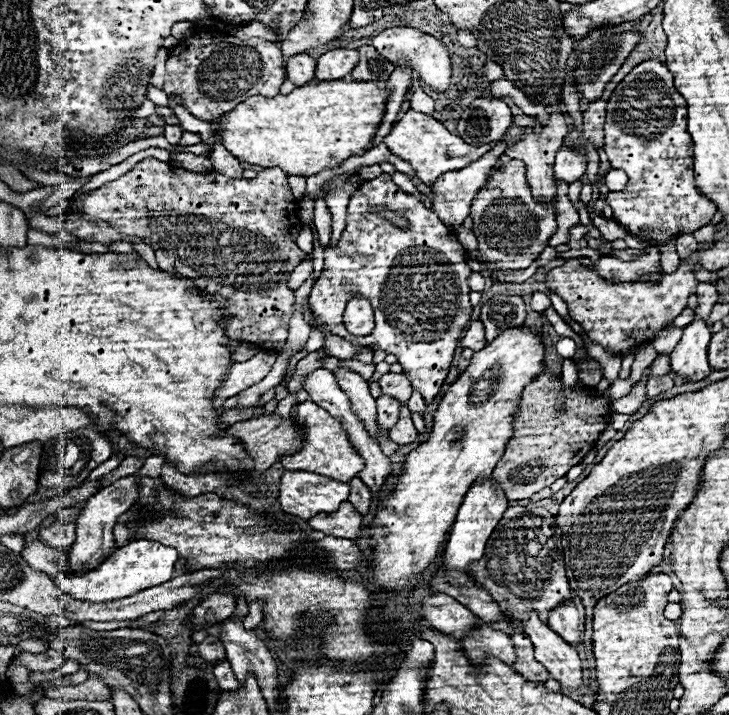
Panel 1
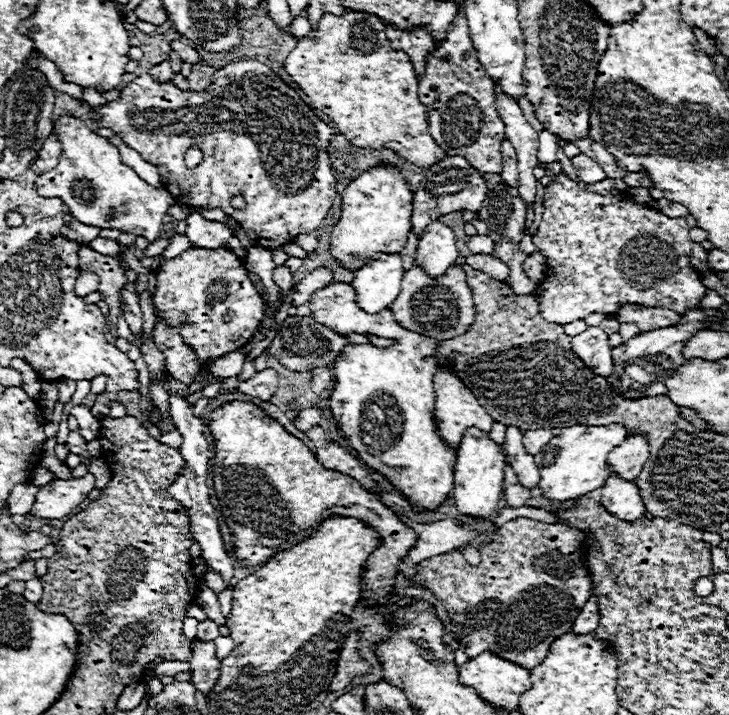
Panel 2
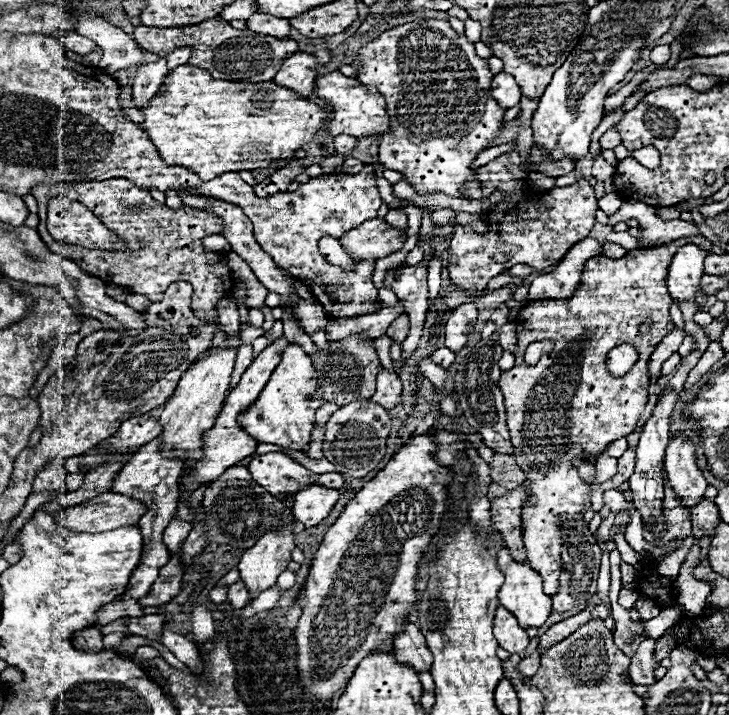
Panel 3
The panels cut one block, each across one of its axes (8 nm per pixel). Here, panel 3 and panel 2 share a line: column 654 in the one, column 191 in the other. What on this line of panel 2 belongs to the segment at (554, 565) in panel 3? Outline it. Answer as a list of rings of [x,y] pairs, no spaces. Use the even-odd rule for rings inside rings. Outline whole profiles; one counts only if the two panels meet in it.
[[[188,248],[184,254],[168,262],[162,262],[156,274],[154,302],[156,302],[156,308],[164,314],[164,318],[168,318],[168,322],[172,322],[172,326],[176,326],[180,334],[184,334],[184,342],[188,342],[188,346],[192,346],[196,354],[200,354],[200,362],[204,362],[204,366],[212,364],[222,354],[228,354],[246,346],[252,334],[256,334],[256,328],[260,326],[260,320],[264,316],[264,300],[260,292],[250,280],[242,260],[228,248],[214,248],[214,250]],[[180,316],[188,318],[186,326],[182,326]]]

